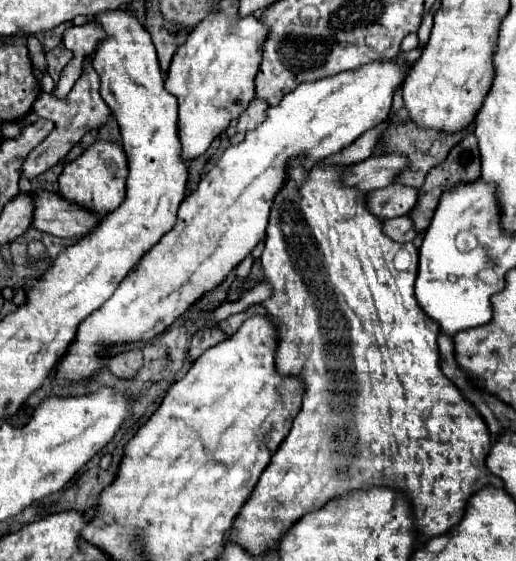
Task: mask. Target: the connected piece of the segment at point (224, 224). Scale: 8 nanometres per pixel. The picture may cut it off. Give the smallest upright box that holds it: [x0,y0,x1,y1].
[58,54,410,380]

